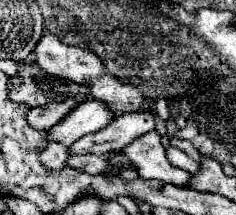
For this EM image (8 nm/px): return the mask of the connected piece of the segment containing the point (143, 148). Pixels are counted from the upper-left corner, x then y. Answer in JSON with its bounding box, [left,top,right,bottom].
[122,130,190,188]

